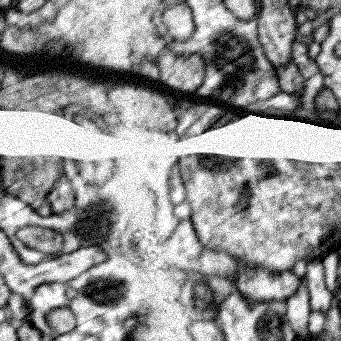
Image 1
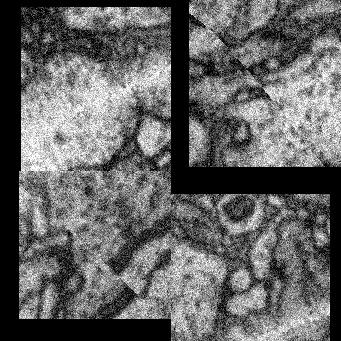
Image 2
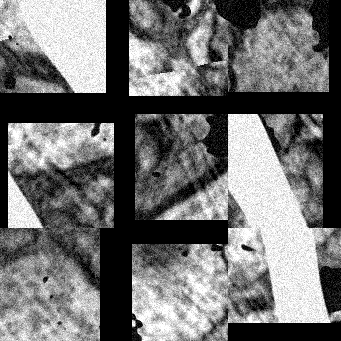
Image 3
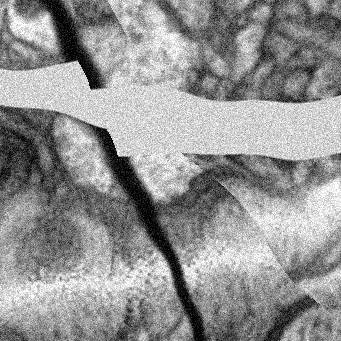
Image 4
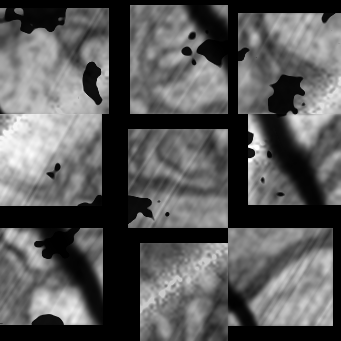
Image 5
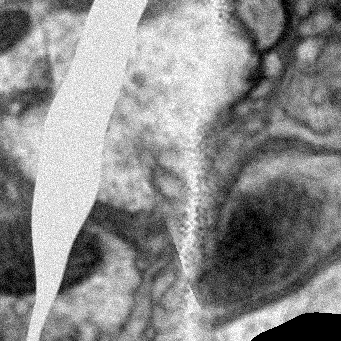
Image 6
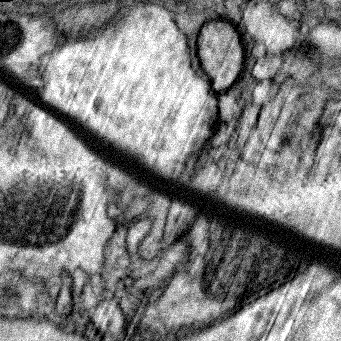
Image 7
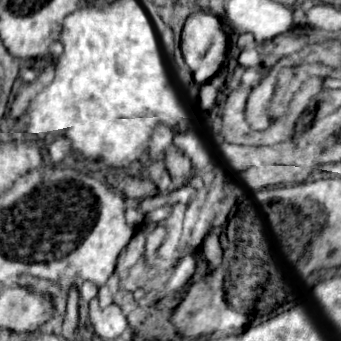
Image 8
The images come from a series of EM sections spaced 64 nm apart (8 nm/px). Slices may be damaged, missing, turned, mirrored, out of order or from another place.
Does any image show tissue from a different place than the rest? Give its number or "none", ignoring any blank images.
1

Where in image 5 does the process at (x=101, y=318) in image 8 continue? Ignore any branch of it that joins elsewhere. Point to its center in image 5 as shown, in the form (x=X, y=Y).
(x=135, y=107)

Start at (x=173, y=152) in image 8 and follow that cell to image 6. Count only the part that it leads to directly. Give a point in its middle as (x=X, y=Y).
(x=173, y=188)

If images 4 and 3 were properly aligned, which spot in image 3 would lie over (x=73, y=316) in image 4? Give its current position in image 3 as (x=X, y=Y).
(x=175, y=311)

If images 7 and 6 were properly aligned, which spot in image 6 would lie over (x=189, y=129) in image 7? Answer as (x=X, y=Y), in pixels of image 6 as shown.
(x=226, y=81)

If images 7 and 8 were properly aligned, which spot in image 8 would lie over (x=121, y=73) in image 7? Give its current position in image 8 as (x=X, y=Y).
(x=136, y=45)

